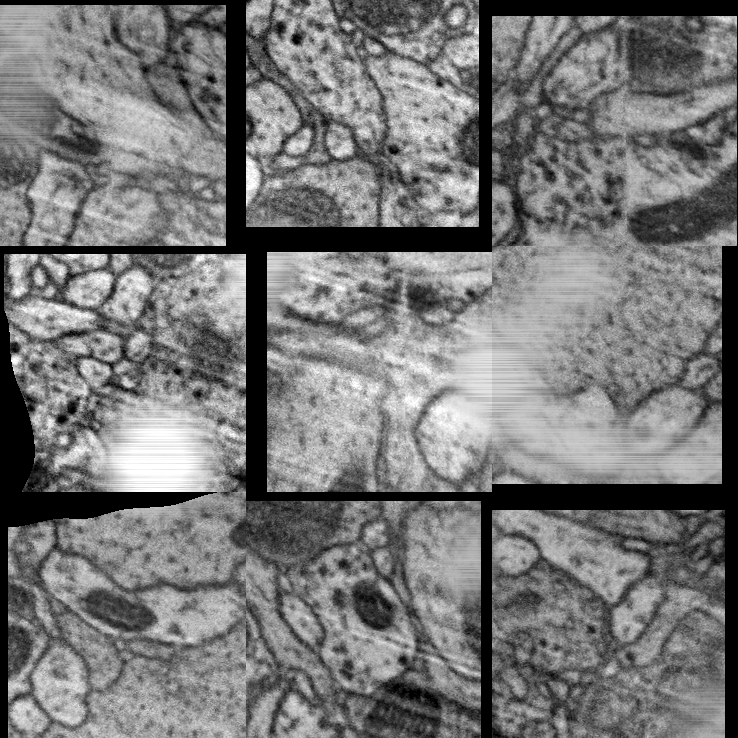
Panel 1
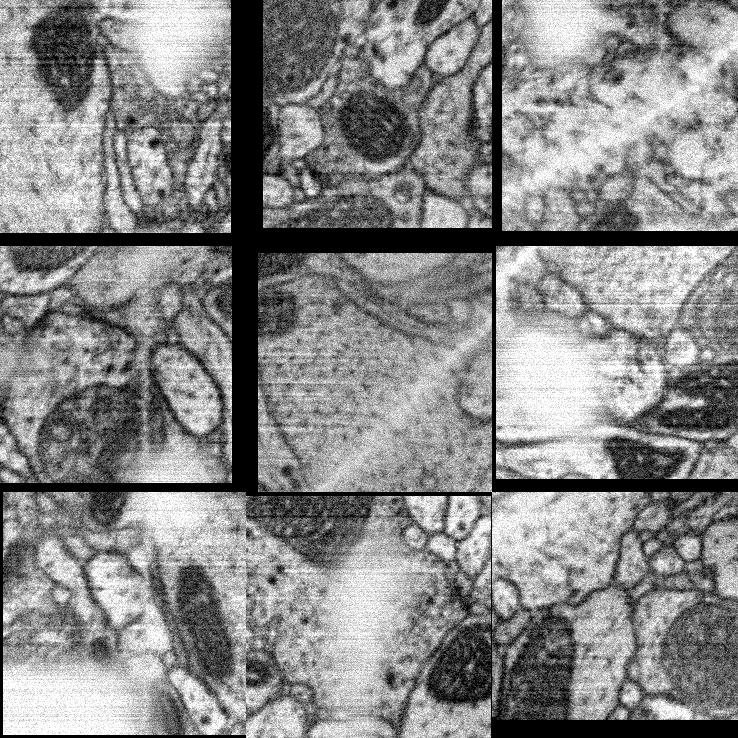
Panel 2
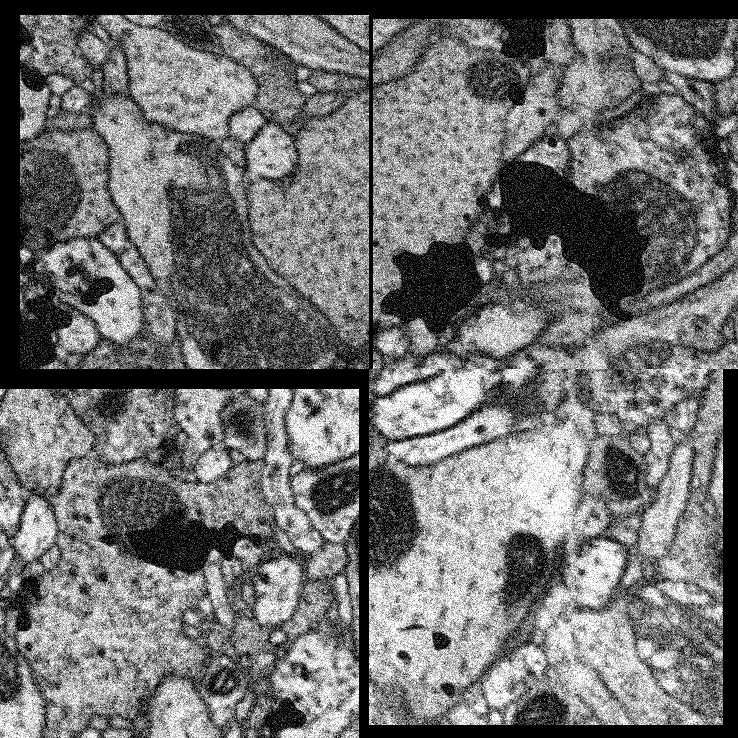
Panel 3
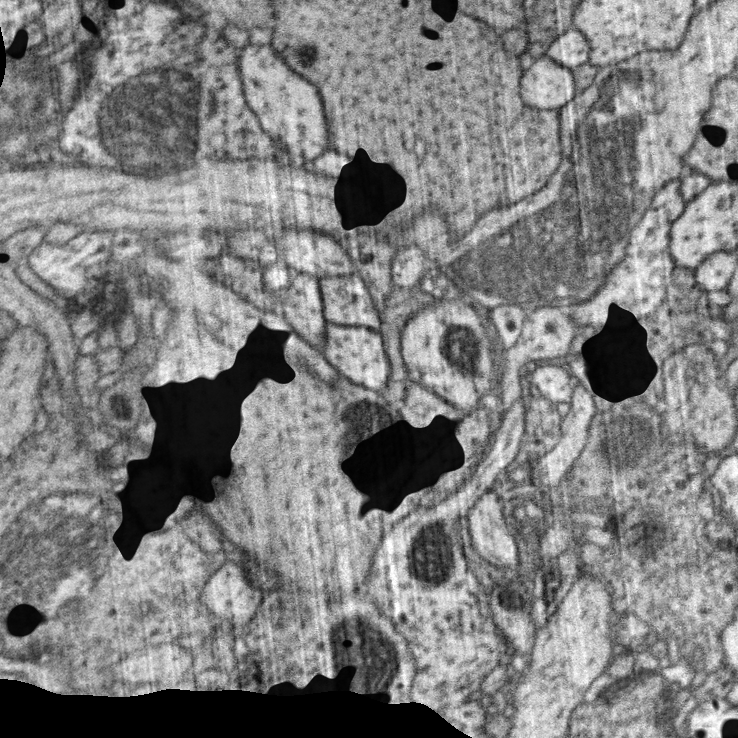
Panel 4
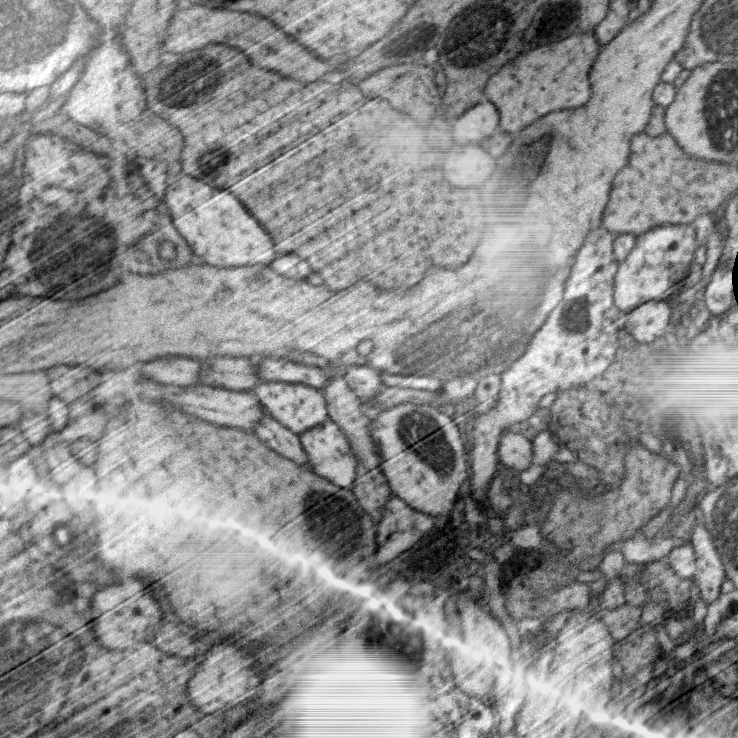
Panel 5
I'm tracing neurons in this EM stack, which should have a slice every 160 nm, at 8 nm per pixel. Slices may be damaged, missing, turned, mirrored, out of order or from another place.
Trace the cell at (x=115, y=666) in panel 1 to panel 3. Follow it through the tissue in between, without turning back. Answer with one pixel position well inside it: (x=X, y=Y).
(x=280, y=102)

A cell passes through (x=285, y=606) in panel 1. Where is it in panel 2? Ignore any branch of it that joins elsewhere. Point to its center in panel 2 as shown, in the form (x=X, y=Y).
(x=448, y=54)

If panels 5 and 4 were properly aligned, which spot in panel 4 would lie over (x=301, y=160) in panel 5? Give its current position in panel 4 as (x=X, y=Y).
(x=391, y=61)

